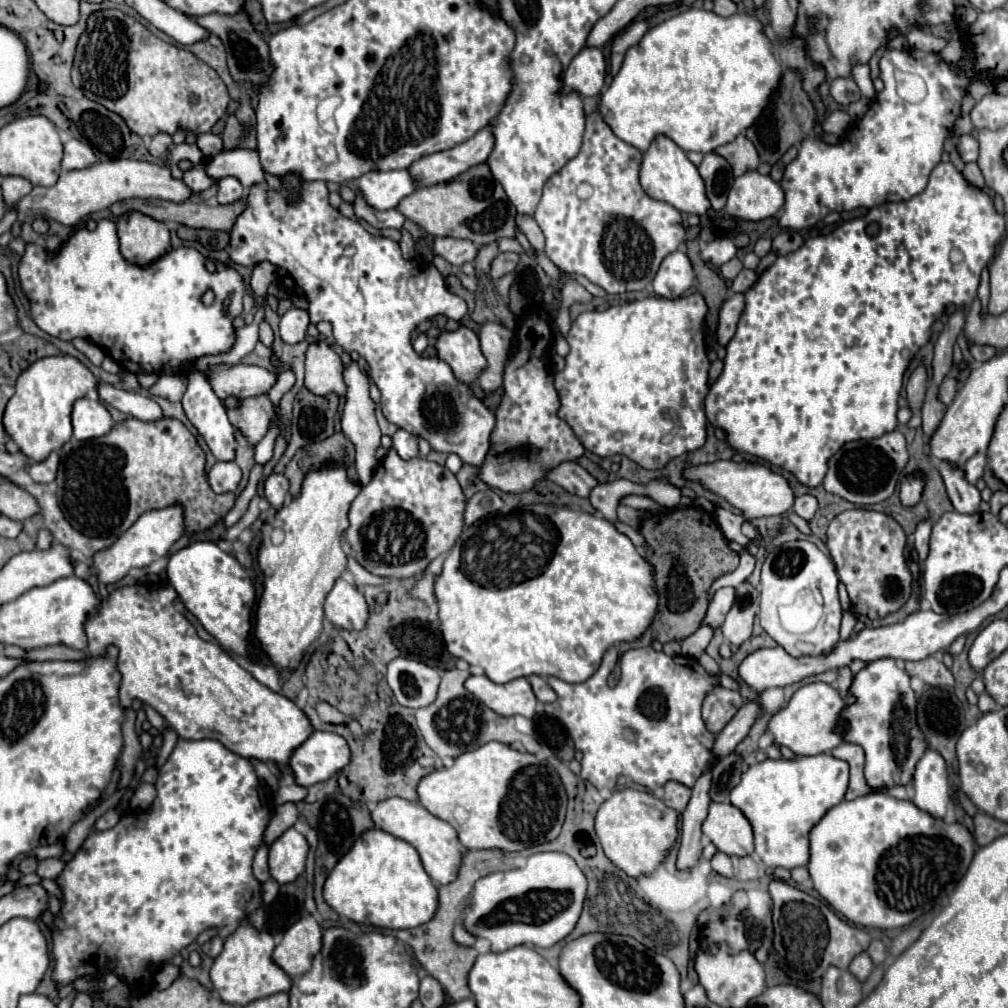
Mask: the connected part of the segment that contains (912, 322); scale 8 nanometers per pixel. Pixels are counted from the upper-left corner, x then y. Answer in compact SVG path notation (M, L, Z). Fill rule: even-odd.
M938 163L934 167L934 171L930 173L928 187L920 195L916 195L908 201L886 203L886 205L874 207L868 211L866 217L852 219L828 235L806 239L798 251L778 257L774 261L774 265L770 269L766 269L758 277L758 281L744 293L746 307L744 307L744 313L740 315L736 335L732 337L732 341L726 347L724 371L706 395L708 421L714 427L720 427L726 431L726 435L728 435L726 441L732 449L766 459L766 461L794 473L802 485L808 485L808 487L820 485L826 475L826 469L828 469L828 459L844 443L858 441L858 439L876 439L876 437L896 429L896 425L898 425L896 399L900 395L900 385L904 381L904 373L910 365L910 359L918 353L918 349L922 345L926 345L930 341L932 325L934 325L934 321L938 321L944 315L948 305L968 307L976 299L976 287L978 287L980 273L994 257L996 247L1004 237L1004 231L1006 231L1006 221L994 209L992 197L988 193L984 193L982 189L976 189L974 185L970 185L952 163Z

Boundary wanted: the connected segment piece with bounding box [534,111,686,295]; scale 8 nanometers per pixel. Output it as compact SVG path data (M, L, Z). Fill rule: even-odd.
M594 111L586 117L586 133L580 153L548 179L534 213L534 219L546 237L546 257L568 273L584 275L610 295L646 289L652 283L662 259L676 251L684 243L686 235L680 211L668 203L654 201L644 193L638 181L640 167L642 153L618 139L600 113Z

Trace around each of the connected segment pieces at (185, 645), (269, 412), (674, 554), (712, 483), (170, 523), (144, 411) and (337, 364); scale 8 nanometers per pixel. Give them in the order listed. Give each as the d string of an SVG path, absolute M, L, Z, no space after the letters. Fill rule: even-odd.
M132 585L114 589L106 599L100 601L98 609L88 615L84 623L84 631L88 635L88 651L90 655L102 655L106 645L116 645L120 649L118 669L122 673L120 685L120 705L128 709L134 699L154 707L170 727L184 739L216 739L230 751L260 761L276 761L288 773L288 759L292 751L302 745L312 733L310 721L302 713L302 709L270 691L262 683L258 683L246 669L242 669L222 647L202 641L192 627L192 623L174 609L176 591L172 587L146 587Z
M268 395L242 399L238 409L228 409L228 417L230 423L238 427L252 445L256 445L268 431L268 423L274 417L274 405Z
M694 505L674 507L662 513L648 513L640 521L638 531L646 541L642 555L654 569L654 585L660 597L658 615L638 643L648 645L652 639L658 639L660 643L684 639L700 627L708 607L708 591L712 583L718 577L732 573L738 567L740 555L730 549L728 539L722 535L716 523L716 515Z
M714 461L708 465L690 467L684 471L684 475L688 479L702 483L706 489L718 493L720 497L724 497L732 507L740 509L746 519L768 517L768 515L784 515L792 509L794 499L796 499L790 483L782 475L770 471L766 465L760 465L760 463Z
M180 503L164 507L164 509L158 509L158 511L142 513L138 517L138 521L126 533L122 533L118 537L116 543L112 543L108 549L98 551L92 557L90 565L96 569L100 591L104 593L108 585L116 583L120 579L120 575L128 575L130 569L148 567L152 561L164 557L170 551L170 547L184 535L184 531L186 531L186 521L184 521L184 511L182 511Z
M100 383L98 397L102 401L110 403L112 407L116 407L118 411L126 413L128 417L136 417L146 423L158 421L164 417L160 405L144 393L132 393L132 391L124 391L124 389L110 385L110 383Z
M316 341L310 343L306 351L306 381L304 385L314 395L328 395L328 393L344 393L344 379L342 379L342 361L338 353L326 343Z

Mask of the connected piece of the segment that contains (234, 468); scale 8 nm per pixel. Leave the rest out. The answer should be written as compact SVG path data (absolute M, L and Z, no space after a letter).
M218 461L208 473L208 481L210 481L210 487L214 493L236 491L240 477L242 477L242 473L234 461L228 461L228 463Z

